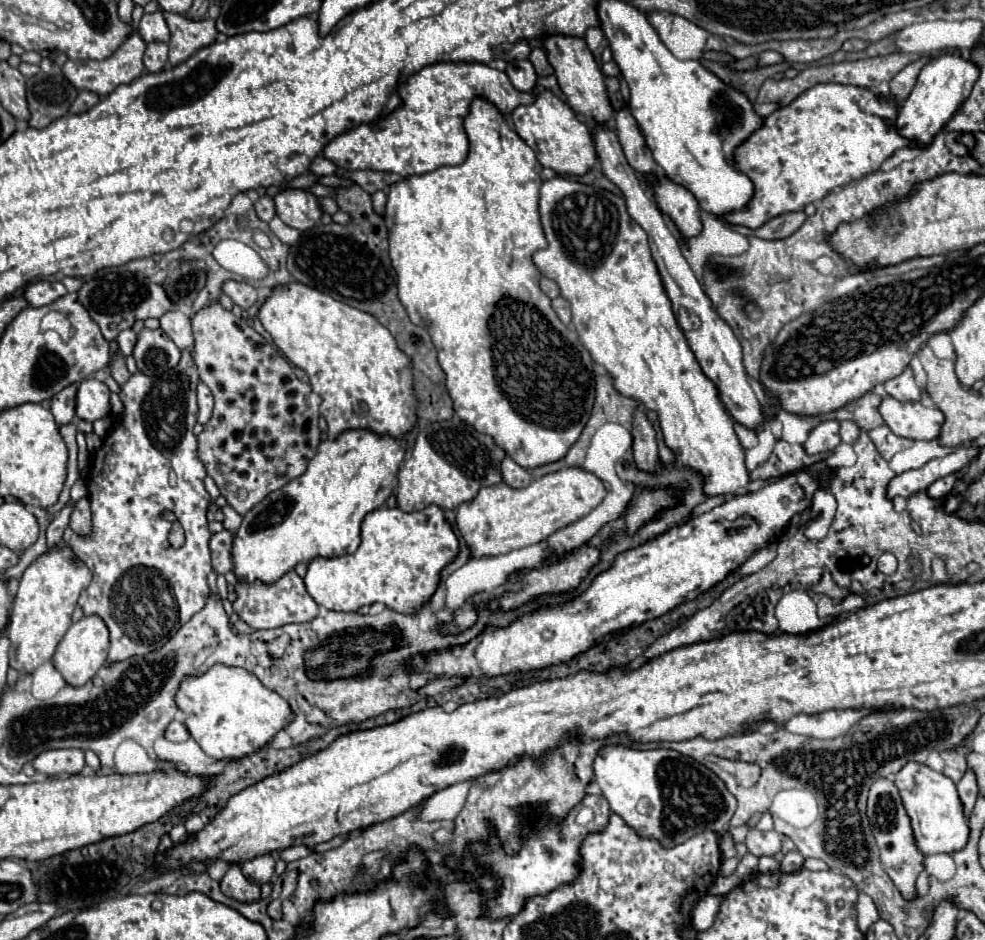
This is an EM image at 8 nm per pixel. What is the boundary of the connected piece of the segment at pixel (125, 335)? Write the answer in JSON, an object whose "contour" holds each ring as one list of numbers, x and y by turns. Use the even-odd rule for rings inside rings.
{"contour":[[125,329,125,331,119,333,117,341,119,341,119,349,121,349,121,353,123,353,125,357,129,357,129,355,133,353,135,343,137,343,137,333,135,333,133,329]]}

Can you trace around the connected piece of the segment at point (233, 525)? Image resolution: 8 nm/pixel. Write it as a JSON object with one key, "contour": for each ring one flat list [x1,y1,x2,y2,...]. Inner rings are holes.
{"contour":[[225,505,225,507,223,507,223,513,225,513,223,527,225,527,227,531,235,533,235,531,239,529,239,525,241,525,241,515,239,515,239,513,235,513,235,511,233,511,229,505]]}

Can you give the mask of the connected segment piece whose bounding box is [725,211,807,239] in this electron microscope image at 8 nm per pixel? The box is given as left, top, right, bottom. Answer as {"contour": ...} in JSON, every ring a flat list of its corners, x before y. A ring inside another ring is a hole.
{"contour":[[797,211,797,213,777,215,757,229,747,229,747,227,733,225,733,223,725,223,725,225,731,227,733,231,739,231,745,235,755,235,761,239,783,239,783,237,789,237,791,233,795,233,795,229,799,229,799,225,803,225,805,219,807,219,807,215,803,211]]}

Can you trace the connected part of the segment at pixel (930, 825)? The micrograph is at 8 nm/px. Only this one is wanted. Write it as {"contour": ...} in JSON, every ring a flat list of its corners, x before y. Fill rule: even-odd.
{"contour":[[909,761,903,765,903,769,899,773,893,775,893,783,899,787,903,805,907,809,907,815,911,817,915,841,925,855,955,853,967,845,969,821,965,817,963,803,959,799,957,787,949,777,929,769,923,763]]}

